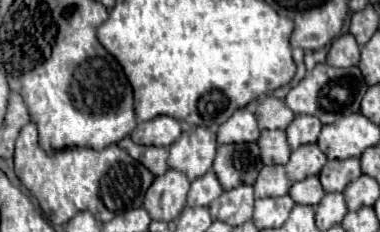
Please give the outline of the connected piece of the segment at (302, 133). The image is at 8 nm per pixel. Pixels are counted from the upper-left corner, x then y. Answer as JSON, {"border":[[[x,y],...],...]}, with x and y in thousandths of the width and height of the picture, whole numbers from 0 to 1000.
{"border":[[[776,500],[755,543],[755,612],[776,647],[792,621],[829,621],[845,569],[845,526],[829,500]]]}

